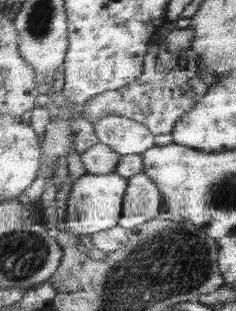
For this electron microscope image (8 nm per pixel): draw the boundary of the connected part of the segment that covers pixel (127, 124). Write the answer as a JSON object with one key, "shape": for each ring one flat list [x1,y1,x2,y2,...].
{"shape":[[108,114,99,122,95,122,94,128,99,142,114,148,115,152,118,152,122,156,142,155,155,146,156,134,151,132,151,129,146,124,140,123,137,120,131,120,125,116]]}

